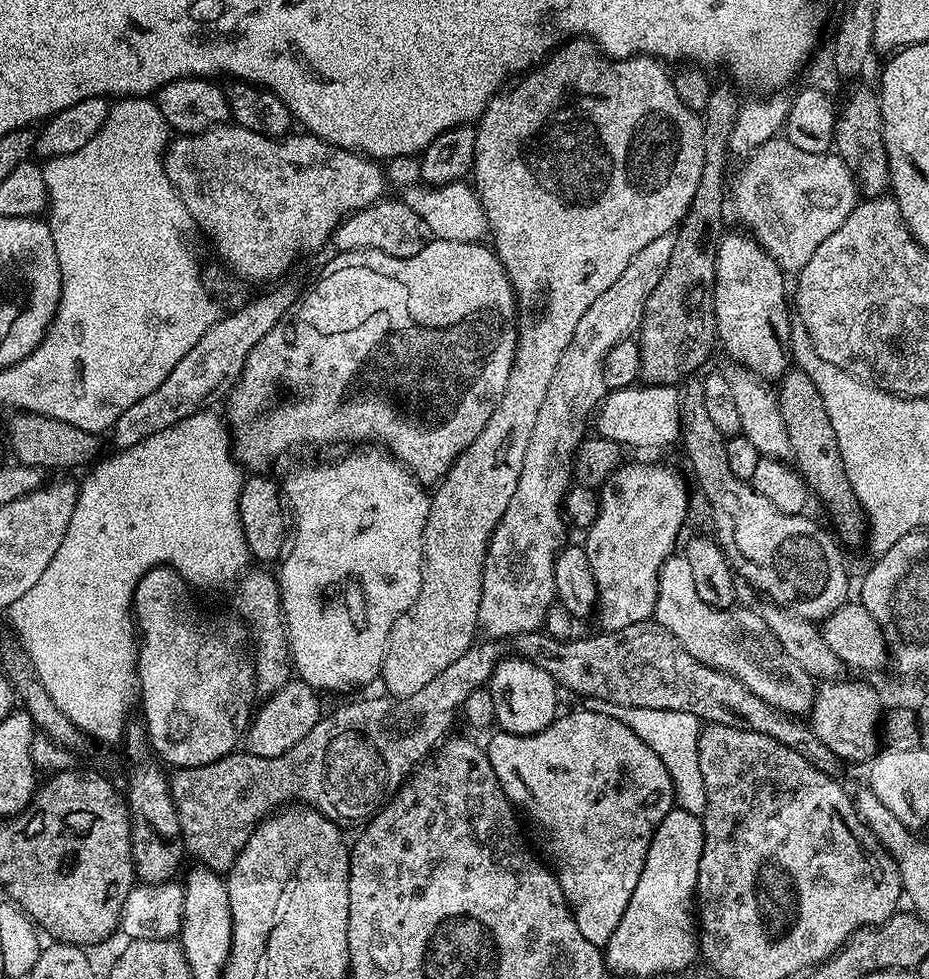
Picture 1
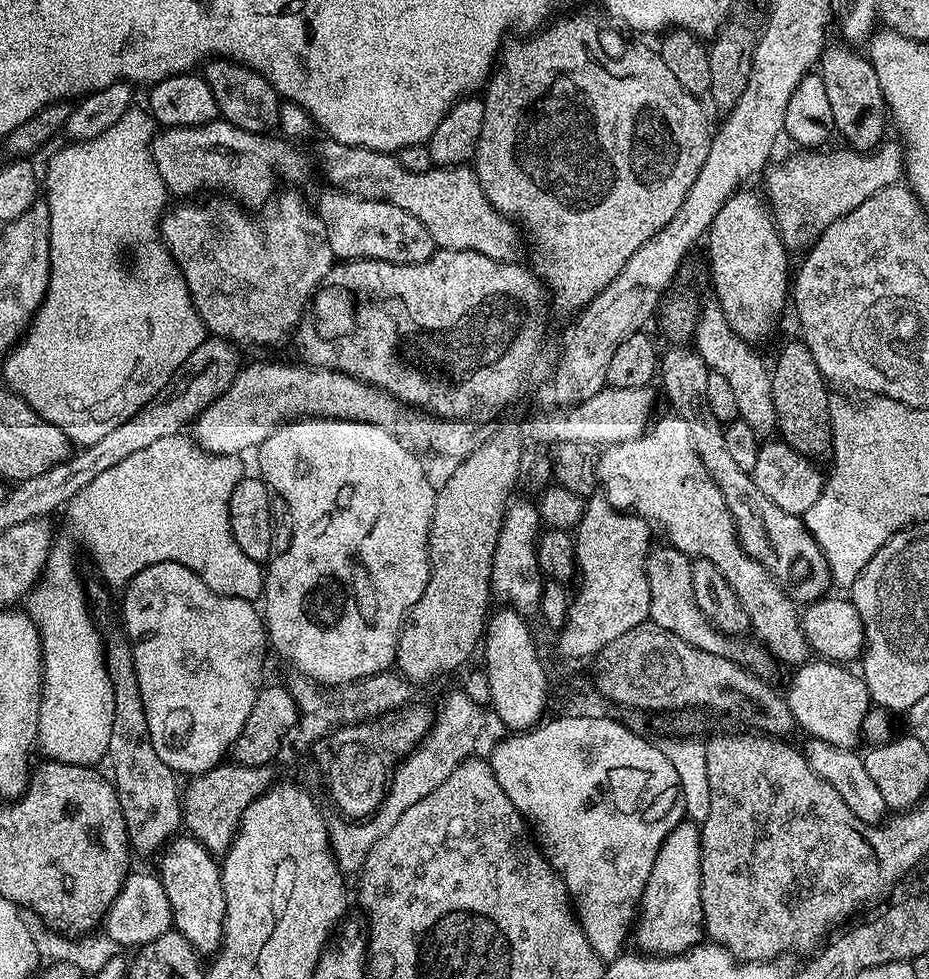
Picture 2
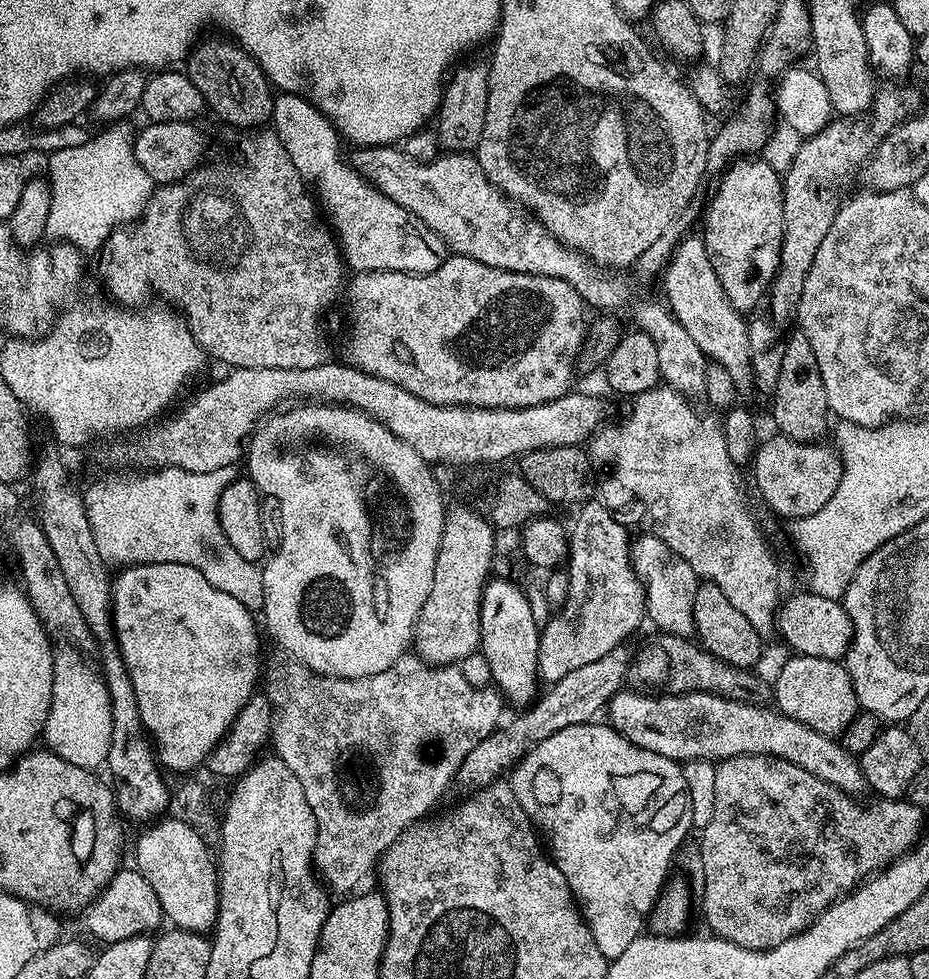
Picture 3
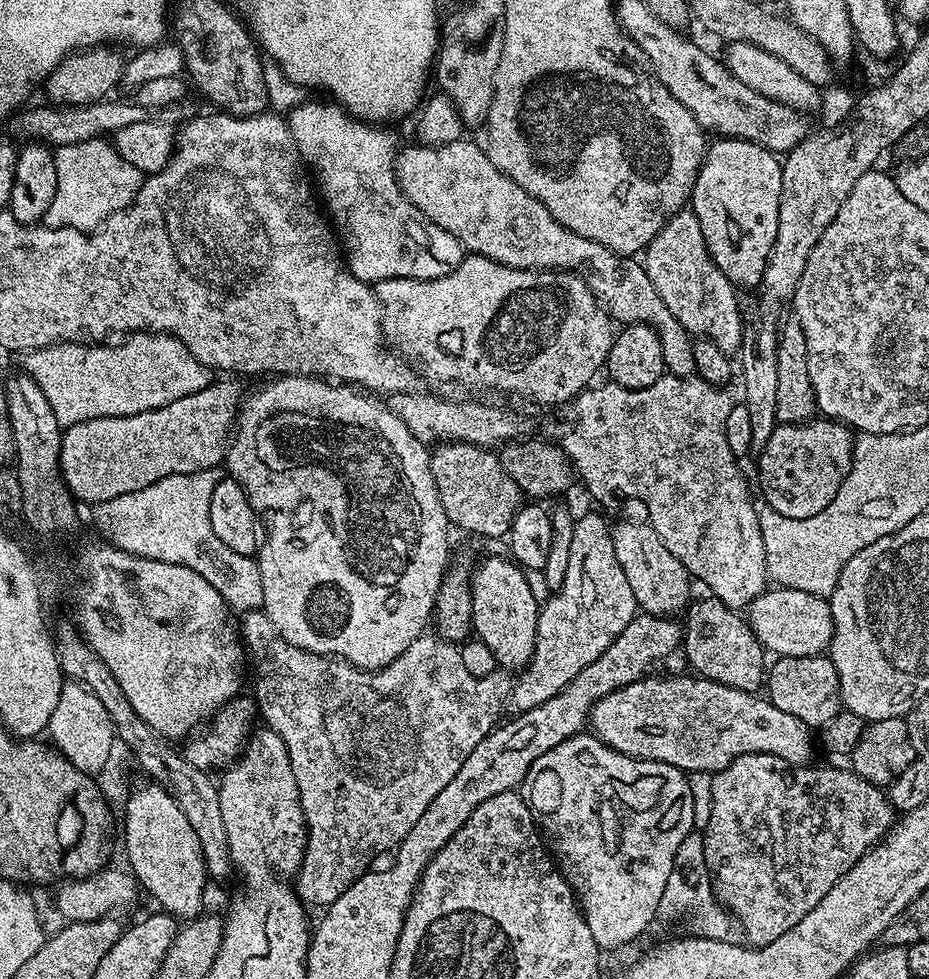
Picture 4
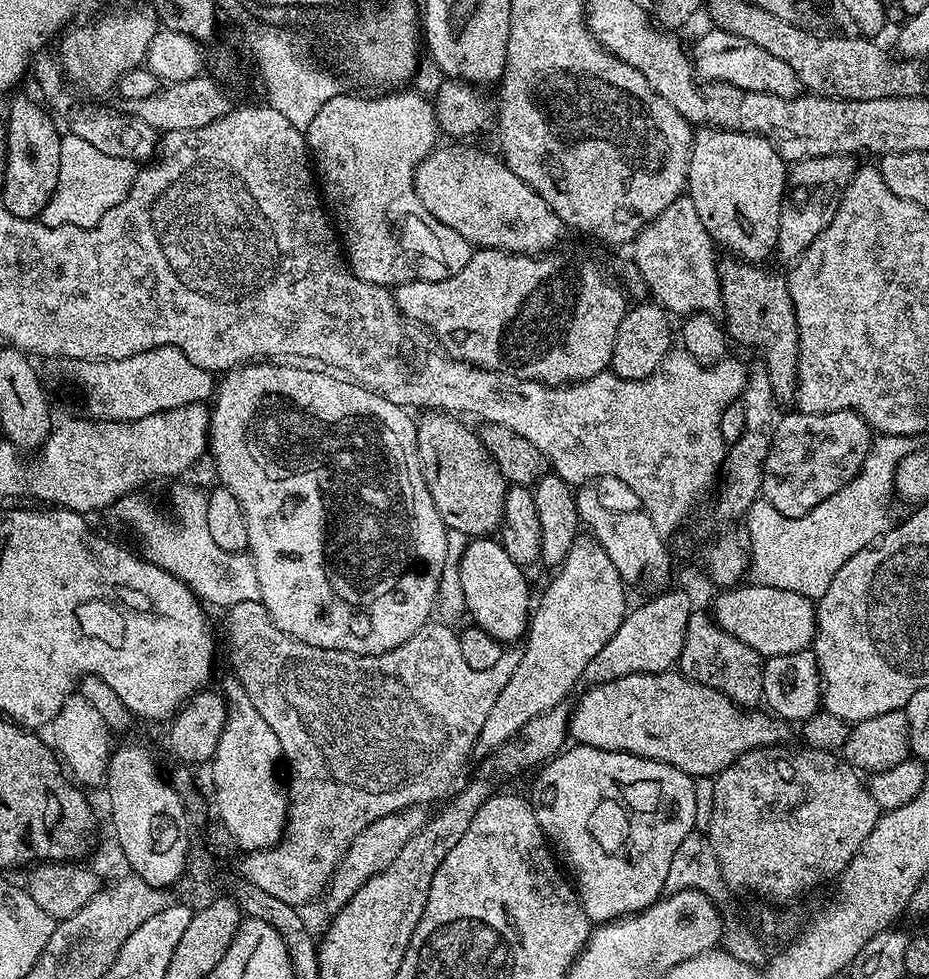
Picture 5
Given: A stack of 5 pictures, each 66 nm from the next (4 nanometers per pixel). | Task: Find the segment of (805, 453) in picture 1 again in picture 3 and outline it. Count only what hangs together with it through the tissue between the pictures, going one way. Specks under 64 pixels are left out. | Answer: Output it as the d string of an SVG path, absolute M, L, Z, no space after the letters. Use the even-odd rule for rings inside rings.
M796 330L785 339L786 354L782 358L782 370L778 370L778 386L770 394L772 400L772 420L777 424L779 435L791 436L794 440L816 442L828 428L830 413L826 386L822 386L822 374L818 370L818 358L814 358L814 349L810 347L810 338L802 330Z

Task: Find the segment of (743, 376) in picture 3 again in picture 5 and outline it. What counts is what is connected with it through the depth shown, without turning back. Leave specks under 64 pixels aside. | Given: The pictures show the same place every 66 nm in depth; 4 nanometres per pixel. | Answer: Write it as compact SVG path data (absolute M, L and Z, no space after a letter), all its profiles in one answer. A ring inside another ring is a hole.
M681 194L677 200L670 202L658 218L641 230L634 241L636 269L642 274L649 293L653 292L655 303L667 308L669 313L687 318L693 314L712 314L720 308L720 272L718 256L715 256L714 245L710 234L706 234L706 226L702 226L702 218L698 218L698 210L694 210L694 202L687 194Z

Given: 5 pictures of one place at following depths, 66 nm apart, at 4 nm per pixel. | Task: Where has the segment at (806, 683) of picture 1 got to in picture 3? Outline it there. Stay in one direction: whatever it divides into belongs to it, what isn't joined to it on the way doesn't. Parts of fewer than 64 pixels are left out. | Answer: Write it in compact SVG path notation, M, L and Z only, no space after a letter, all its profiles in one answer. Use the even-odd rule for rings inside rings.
M655 534L649 536L640 536L631 541L632 549L632 565L638 577L644 585L644 594L646 597L646 616L649 621L653 620L661 629L661 633L669 636L682 636L685 638L693 635L694 629L692 619L694 618L694 594L698 587L698 577L694 570L690 570L690 562L686 562L686 558L682 558L678 554L674 554L674 550L670 550L670 546L666 546L666 542L662 542L662 538Z

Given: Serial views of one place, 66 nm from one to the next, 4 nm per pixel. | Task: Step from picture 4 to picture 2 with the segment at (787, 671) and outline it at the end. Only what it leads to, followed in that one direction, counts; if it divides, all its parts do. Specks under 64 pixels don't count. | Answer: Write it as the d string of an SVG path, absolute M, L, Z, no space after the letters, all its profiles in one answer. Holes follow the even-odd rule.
M823 658L809 659L793 671L796 673L788 684L786 699L797 725L805 728L811 739L830 742L830 746L855 749L856 743L860 744L862 740L863 719L873 703L863 675L848 668L851 667Z

